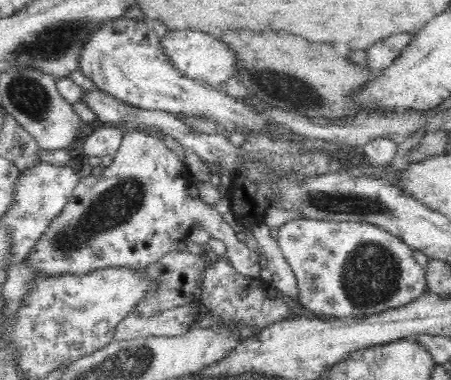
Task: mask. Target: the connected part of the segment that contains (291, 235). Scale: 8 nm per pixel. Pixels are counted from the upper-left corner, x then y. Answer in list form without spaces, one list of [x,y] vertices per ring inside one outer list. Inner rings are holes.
[[[296,218],[296,220],[290,220],[283,224],[279,228],[278,244],[282,249],[286,259],[290,263],[290,266],[296,273],[298,279],[298,287],[300,287],[300,298],[298,308],[302,309],[310,314],[323,316],[326,318],[345,317],[345,316],[368,316],[383,310],[399,307],[403,304],[412,302],[417,296],[424,294],[427,291],[427,280],[425,277],[425,269],[412,257],[412,248],[406,244],[404,239],[392,234],[388,229],[380,227],[380,225],[374,224],[368,221],[336,221],[336,220],[321,220],[321,219],[308,219],[308,218]]]

